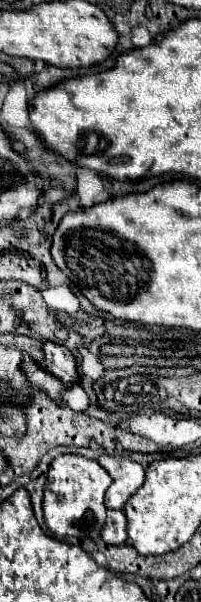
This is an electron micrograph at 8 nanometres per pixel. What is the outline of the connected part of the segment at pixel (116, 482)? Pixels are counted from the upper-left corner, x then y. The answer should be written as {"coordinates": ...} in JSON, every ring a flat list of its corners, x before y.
{"coordinates":[[100,455,98,463,112,477,112,485,104,495,104,505,108,509,122,509,122,503,126,503,126,499,136,491,136,487,142,485,144,467,136,461,112,455]]}

